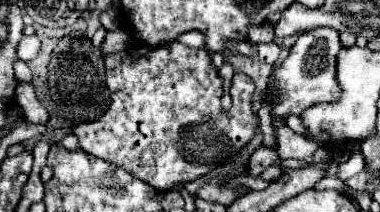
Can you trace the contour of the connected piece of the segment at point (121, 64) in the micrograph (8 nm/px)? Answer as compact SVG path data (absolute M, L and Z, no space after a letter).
M172 41L166 43L152 53L142 57L130 57L128 51L106 55L106 85L110 91L110 107L108 111L92 123L80 123L72 129L78 137L80 147L104 161L110 161L130 175L146 181L154 189L176 189L180 183L194 181L214 167L230 161L234 153L238 153L256 133L258 117L250 109L250 97L254 93L254 83L246 75L234 75L230 97L232 107L224 111L220 107L222 99L222 79L218 71L210 63L210 55L206 49L194 49L184 43Z

